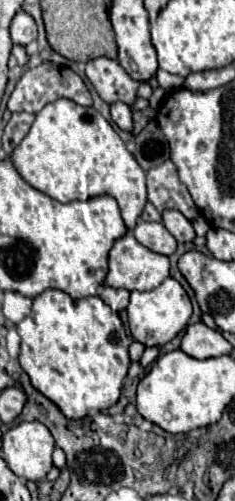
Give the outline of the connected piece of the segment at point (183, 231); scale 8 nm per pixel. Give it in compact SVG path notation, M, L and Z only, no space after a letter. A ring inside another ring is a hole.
M165 210L163 212L163 224L175 236L175 240L179 244L191 242L195 238L195 230L193 230L191 222L177 210Z

